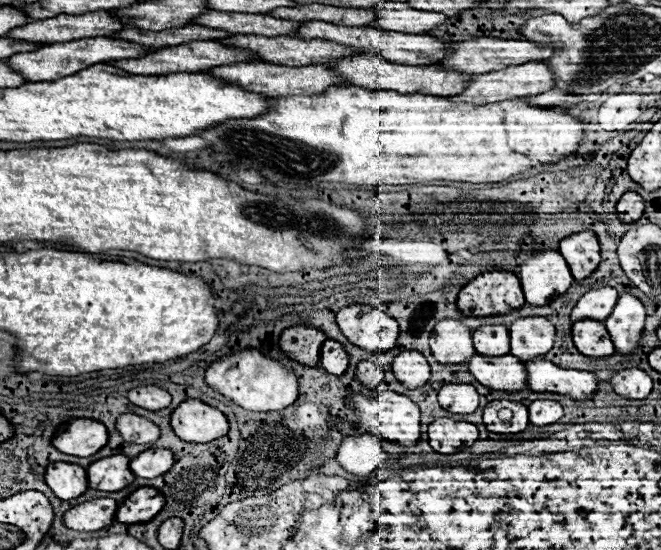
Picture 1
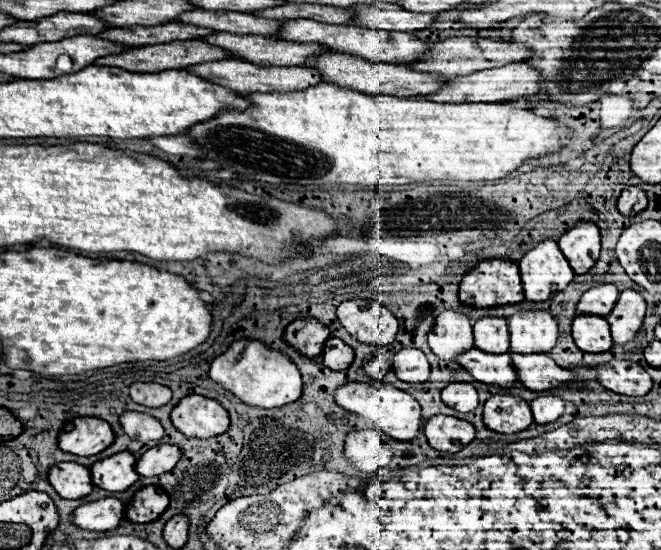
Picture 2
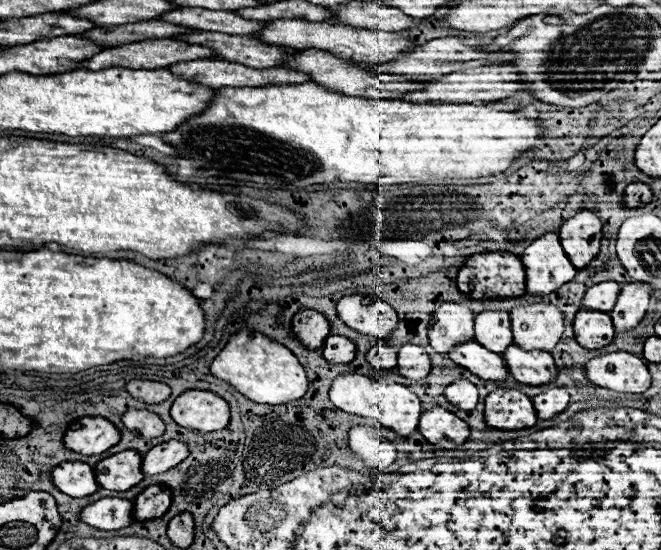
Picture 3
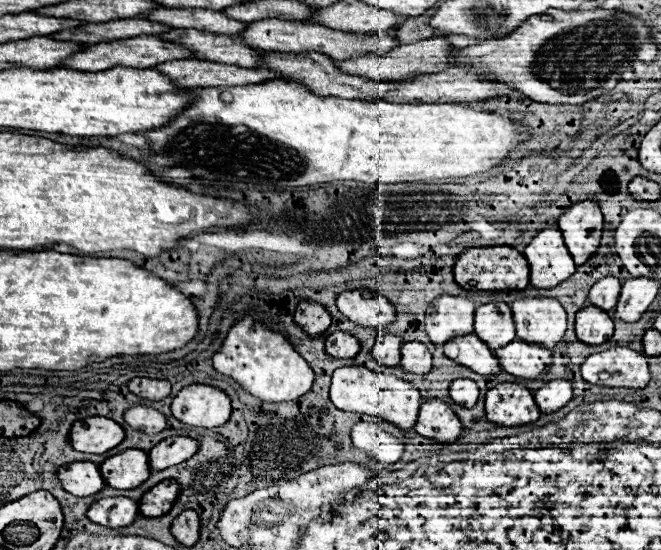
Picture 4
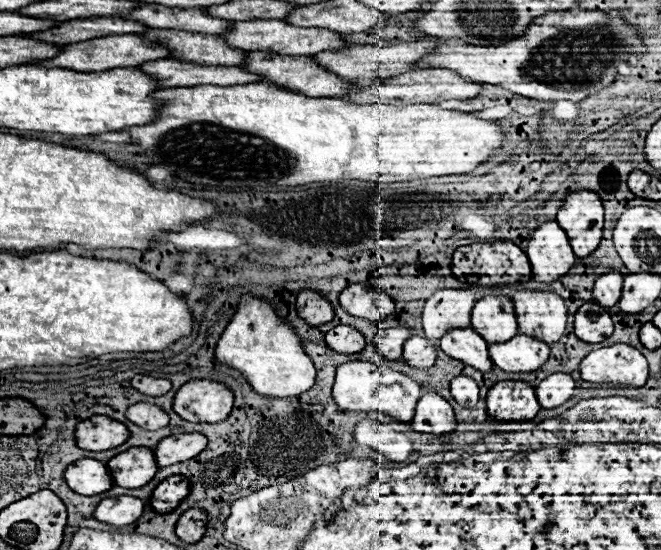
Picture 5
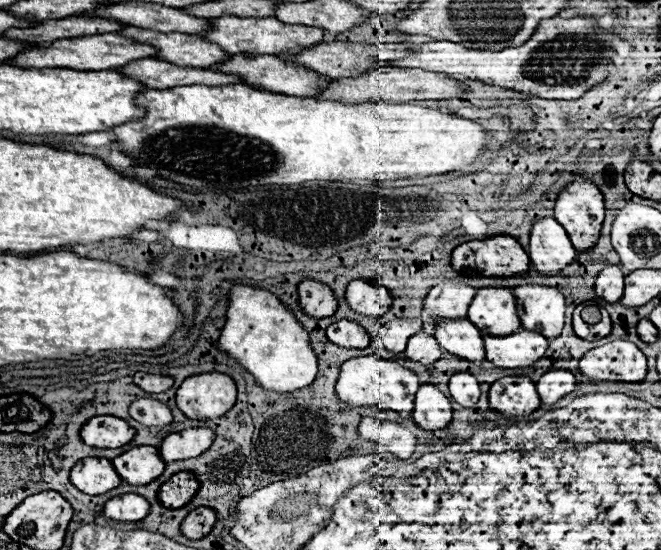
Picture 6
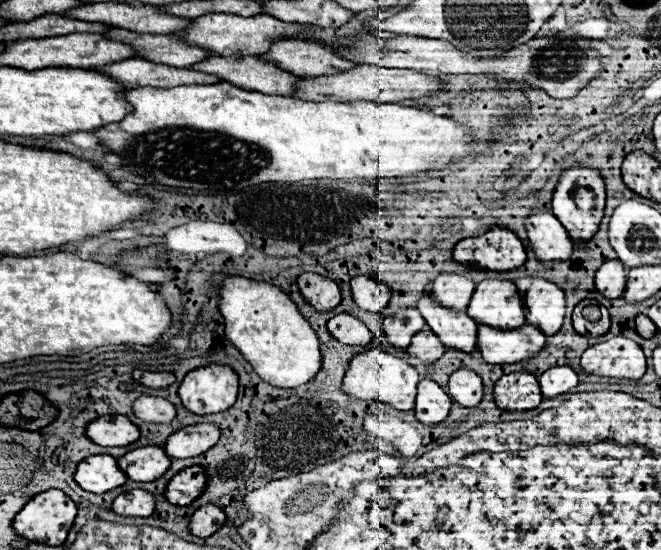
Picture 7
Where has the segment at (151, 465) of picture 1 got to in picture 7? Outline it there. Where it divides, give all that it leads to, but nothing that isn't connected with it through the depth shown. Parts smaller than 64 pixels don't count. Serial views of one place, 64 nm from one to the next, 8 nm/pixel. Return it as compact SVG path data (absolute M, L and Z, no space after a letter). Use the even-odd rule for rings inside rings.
M192 424L168 436L164 448L170 458L194 458L210 450L220 440L220 434L218 424Z

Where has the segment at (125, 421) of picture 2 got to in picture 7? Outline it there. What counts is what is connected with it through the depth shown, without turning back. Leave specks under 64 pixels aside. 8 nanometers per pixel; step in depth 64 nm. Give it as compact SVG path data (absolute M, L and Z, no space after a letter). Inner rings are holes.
M140 396L134 402L134 414L144 422L168 422L176 416L176 406L160 396Z

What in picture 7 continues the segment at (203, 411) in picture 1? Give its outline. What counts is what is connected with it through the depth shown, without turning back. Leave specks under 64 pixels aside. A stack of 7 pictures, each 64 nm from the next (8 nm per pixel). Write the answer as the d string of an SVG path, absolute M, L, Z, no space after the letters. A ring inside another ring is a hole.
M208 364L190 370L180 384L180 400L194 414L228 410L236 402L238 376L230 366Z

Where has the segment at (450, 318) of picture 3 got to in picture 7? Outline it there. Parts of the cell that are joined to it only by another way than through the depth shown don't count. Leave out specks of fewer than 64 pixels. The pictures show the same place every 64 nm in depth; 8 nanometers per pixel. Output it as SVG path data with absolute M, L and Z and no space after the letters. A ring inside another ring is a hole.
M438 274L432 282L432 294L436 294L436 300L450 308L460 308L462 312L466 310L474 288L476 284L468 274Z

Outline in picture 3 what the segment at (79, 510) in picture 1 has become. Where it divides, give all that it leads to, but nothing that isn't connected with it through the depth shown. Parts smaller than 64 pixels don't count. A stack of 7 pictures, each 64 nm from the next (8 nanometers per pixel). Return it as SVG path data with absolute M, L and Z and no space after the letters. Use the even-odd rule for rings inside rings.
M102 498L82 510L82 520L100 530L120 530L134 522L134 504L124 498Z

